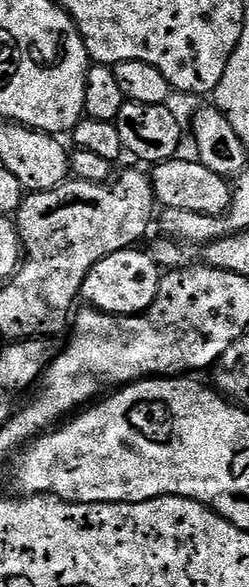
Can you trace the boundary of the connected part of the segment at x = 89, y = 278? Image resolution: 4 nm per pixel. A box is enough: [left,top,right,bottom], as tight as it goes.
[82,249,161,315]

